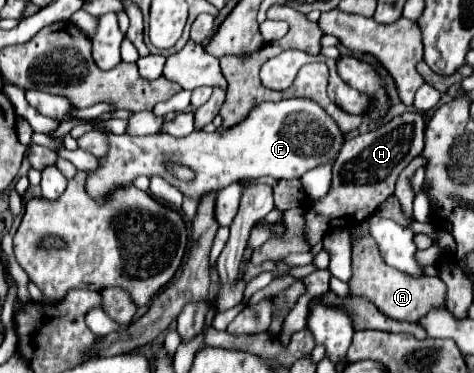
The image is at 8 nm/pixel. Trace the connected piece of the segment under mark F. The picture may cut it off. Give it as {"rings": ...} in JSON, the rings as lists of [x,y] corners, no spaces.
{"rings":[[[285,98],[279,102],[259,102],[249,114],[231,128],[207,132],[191,132],[189,136],[175,138],[171,134],[131,136],[127,132],[113,134],[101,132],[107,138],[107,154],[99,158],[99,166],[87,172],[87,194],[105,204],[117,188],[131,186],[137,176],[165,176],[163,162],[175,160],[195,170],[195,180],[185,184],[173,180],[185,198],[201,200],[207,194],[217,194],[237,180],[253,180],[271,176],[275,180],[301,178],[305,172],[337,158],[343,142],[343,132],[337,122],[311,98]]]}

